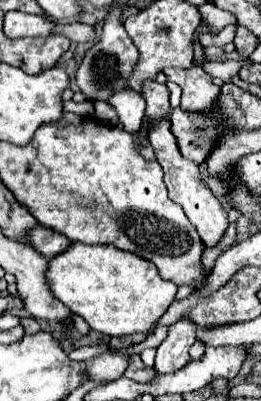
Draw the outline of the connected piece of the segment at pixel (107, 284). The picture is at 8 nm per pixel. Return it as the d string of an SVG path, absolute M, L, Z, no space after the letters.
M74 243L70 245L62 255L56 255L48 261L46 271L48 283L52 287L52 293L68 305L76 315L80 315L90 329L108 335L108 337L124 337L132 333L146 333L152 331L158 325L158 319L166 313L170 303L176 295L176 285L162 279L154 263L126 251L116 251L116 247L104 247L104 245L82 245Z

